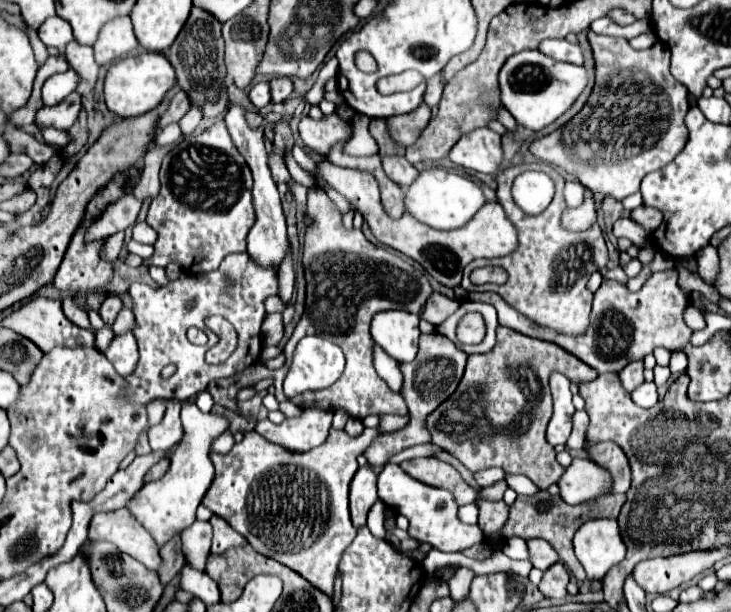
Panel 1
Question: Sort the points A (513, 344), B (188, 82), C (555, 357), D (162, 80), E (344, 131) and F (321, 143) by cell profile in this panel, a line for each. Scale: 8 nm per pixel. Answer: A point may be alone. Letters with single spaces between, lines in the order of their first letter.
A C
B
D
E F

